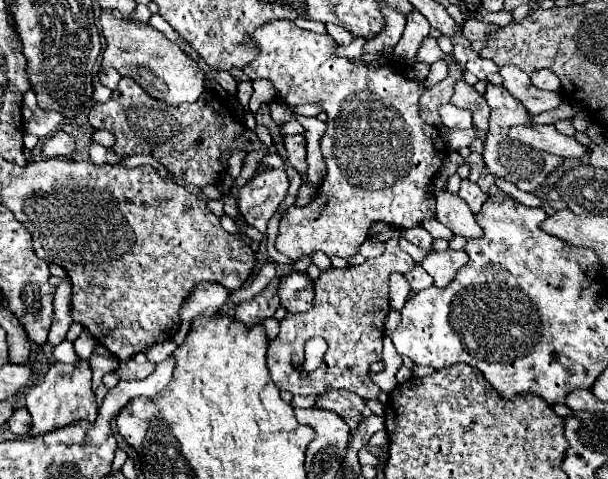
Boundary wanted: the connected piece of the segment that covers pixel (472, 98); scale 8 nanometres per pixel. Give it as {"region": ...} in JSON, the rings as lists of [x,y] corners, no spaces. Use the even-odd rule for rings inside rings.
{"region":[[[462,79],[456,81],[454,85],[454,95],[452,95],[452,103],[456,103],[458,107],[470,109],[474,113],[474,125],[478,127],[478,131],[486,133],[488,131],[488,117],[490,117],[490,107],[486,103],[486,99],[476,93],[474,87],[466,85]]]}

